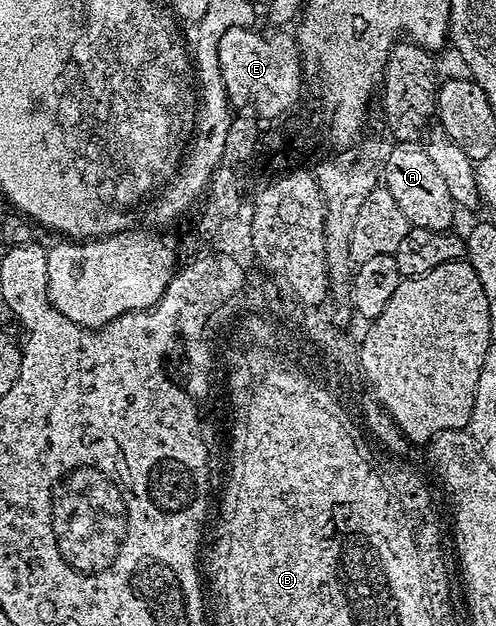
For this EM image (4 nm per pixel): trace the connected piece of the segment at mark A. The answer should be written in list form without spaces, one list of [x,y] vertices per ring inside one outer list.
[[[401,142],[390,147],[383,165],[383,187],[391,190],[395,203],[407,214],[410,225],[423,230],[447,232],[454,227],[453,219],[459,215],[439,169],[427,158],[424,147],[417,142]]]

